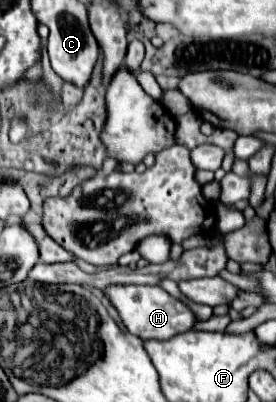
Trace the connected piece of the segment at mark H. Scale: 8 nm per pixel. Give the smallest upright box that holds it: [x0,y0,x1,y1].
[104,285,194,339]

